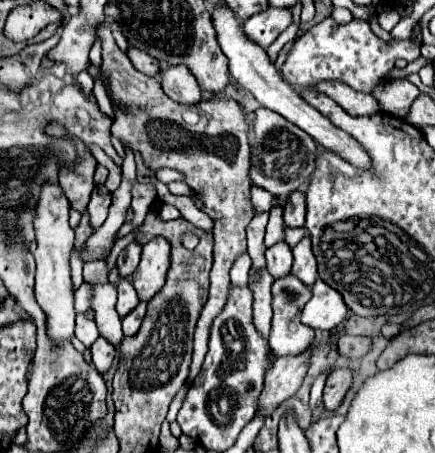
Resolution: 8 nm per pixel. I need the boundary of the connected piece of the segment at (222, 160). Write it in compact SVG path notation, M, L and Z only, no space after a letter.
M106 22L96 28L96 38L102 42L102 72L108 80L110 102L116 120L112 124L112 136L126 142L124 148L138 152L144 166L150 172L160 168L174 168L186 174L186 184L196 190L196 206L204 210L216 224L214 228L214 266L210 272L210 298L198 318L194 332L194 352L188 374L188 384L198 376L204 356L208 352L210 326L214 318L224 310L230 296L230 268L238 256L246 252L246 226L254 218L254 206L250 202L250 144L248 124L242 108L236 100L226 96L214 96L194 106L198 114L196 124L184 120L188 106L168 98L156 78L140 74L130 58L116 46L112 30Z

